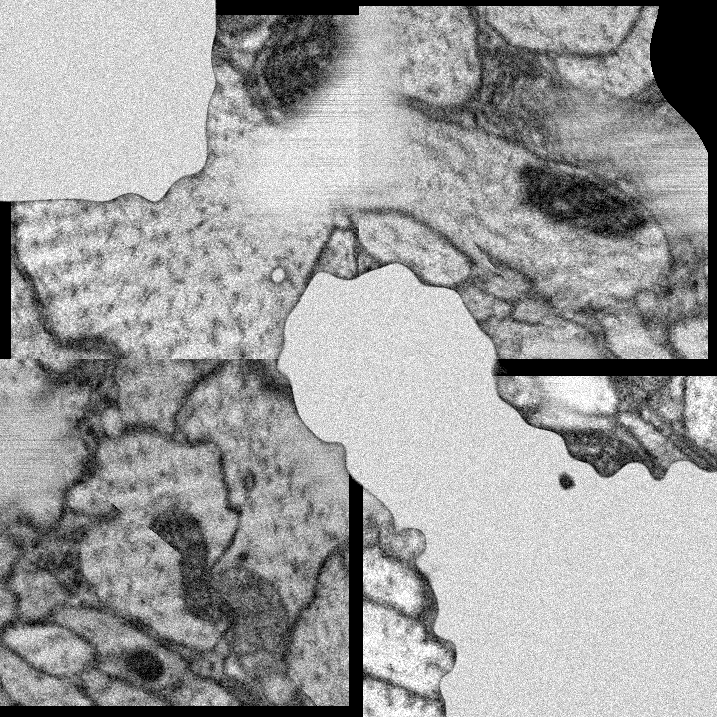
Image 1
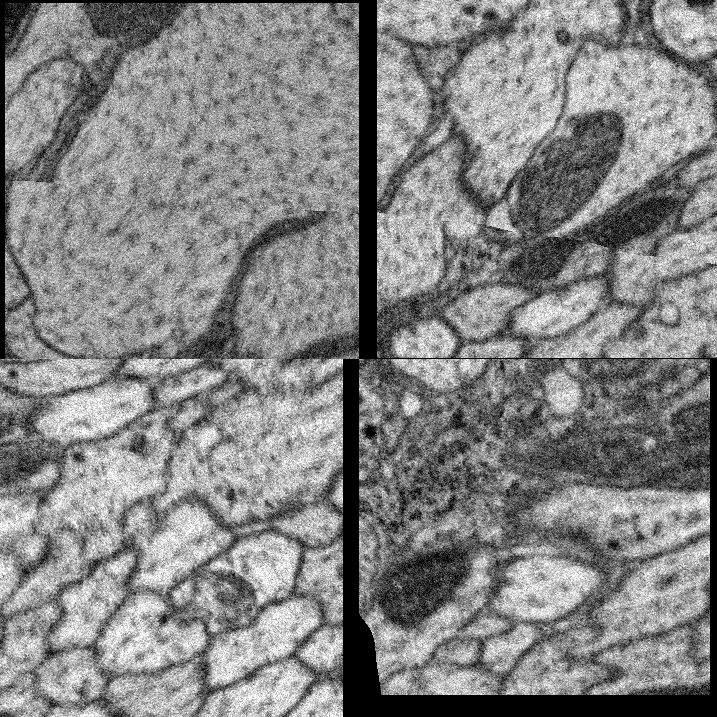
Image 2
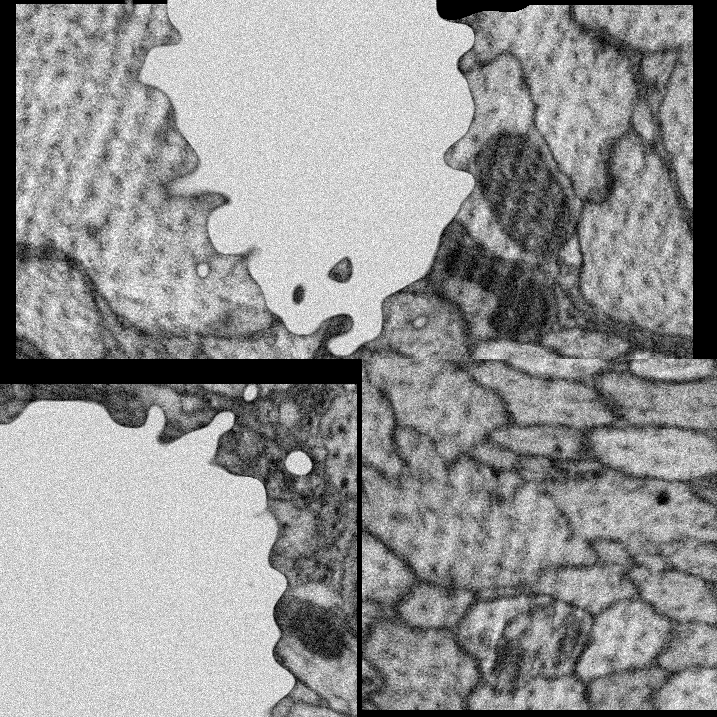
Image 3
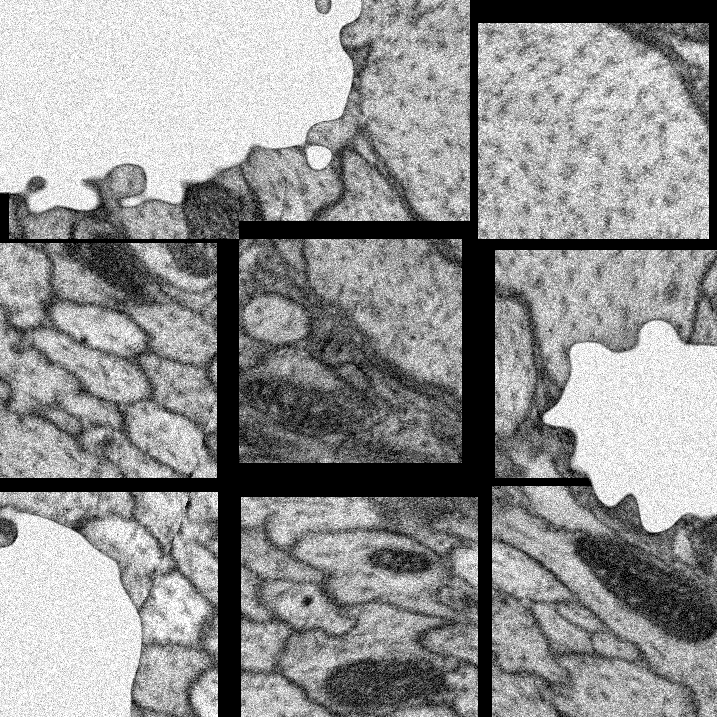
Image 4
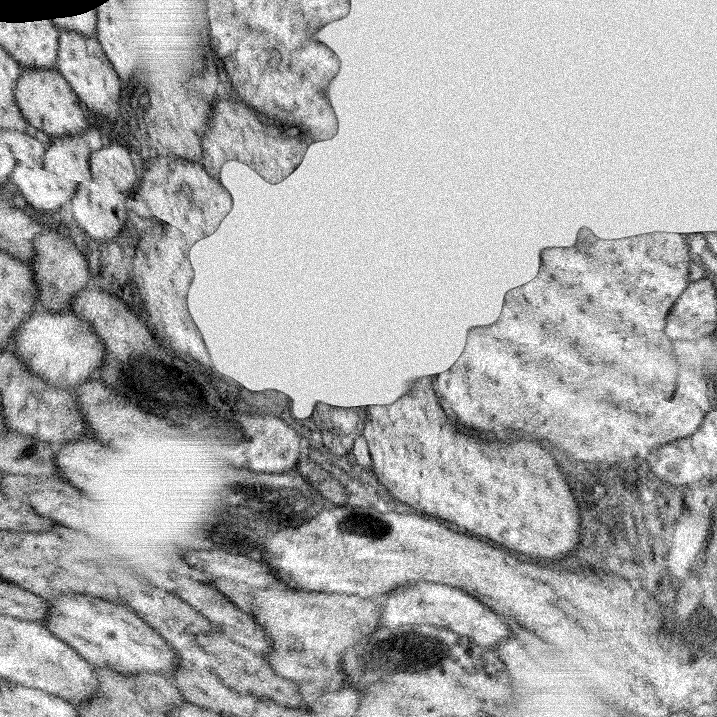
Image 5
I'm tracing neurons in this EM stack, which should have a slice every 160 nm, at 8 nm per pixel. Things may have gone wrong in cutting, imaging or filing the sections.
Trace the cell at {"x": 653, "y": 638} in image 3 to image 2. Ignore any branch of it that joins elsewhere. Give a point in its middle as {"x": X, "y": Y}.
{"x": 141, "y": 636}

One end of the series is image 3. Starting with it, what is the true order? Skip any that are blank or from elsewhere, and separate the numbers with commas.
3, 2, 4, 1, 5

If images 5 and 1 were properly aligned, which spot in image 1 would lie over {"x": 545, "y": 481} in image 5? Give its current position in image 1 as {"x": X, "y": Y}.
{"x": 471, "y": 56}

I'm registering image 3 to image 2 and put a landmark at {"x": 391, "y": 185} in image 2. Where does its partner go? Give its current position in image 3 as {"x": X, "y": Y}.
{"x": 688, "y": 212}

